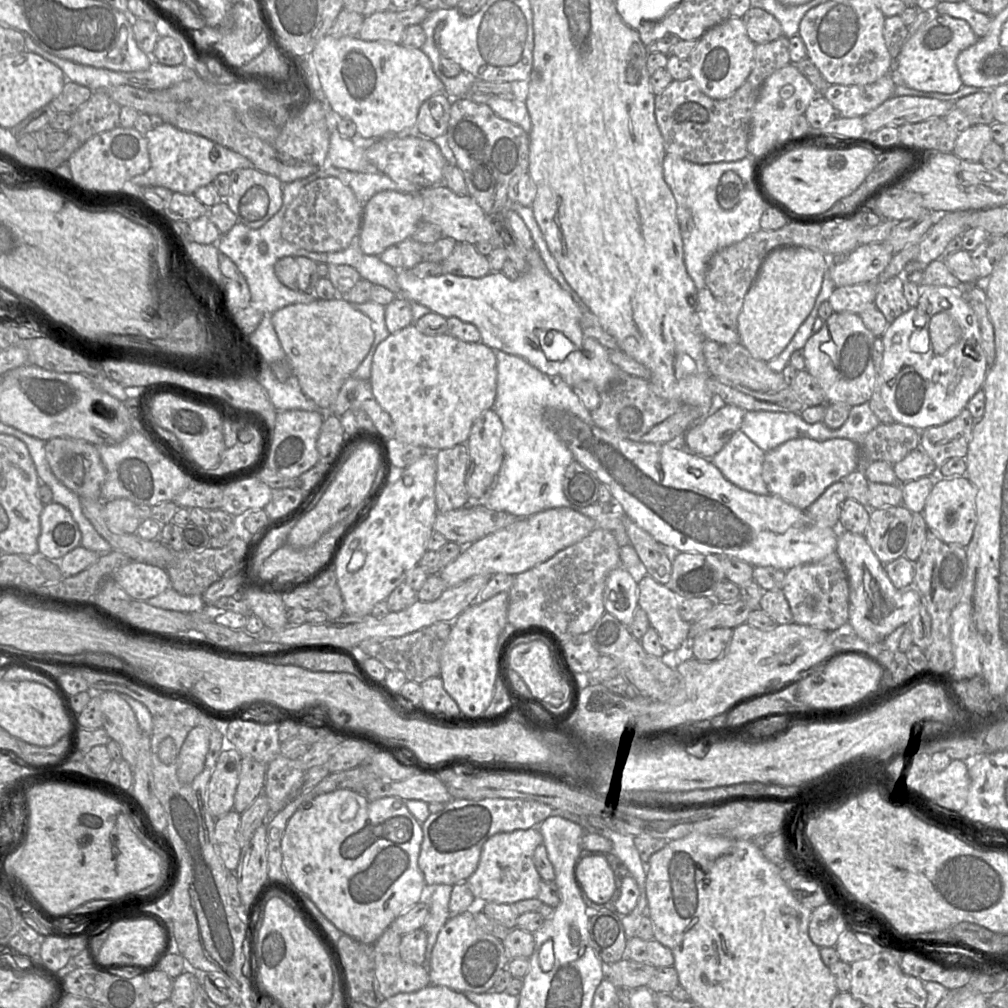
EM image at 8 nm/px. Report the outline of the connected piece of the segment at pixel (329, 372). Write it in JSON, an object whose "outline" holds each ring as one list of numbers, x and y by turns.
{"outline":[[338,296,311,303,285,306,271,315,271,322,303,393,322,411,329,411,344,382,368,354,374,332,371,320]]}

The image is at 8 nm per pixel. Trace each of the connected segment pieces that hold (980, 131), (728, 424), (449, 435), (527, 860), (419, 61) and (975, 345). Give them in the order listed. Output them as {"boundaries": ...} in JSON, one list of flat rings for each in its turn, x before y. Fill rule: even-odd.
{"boundaries":[[[971,125,958,134,953,154,965,161,980,162,982,151,991,140,989,125]],[[718,404,709,415,685,432,685,449,711,459,741,428,744,413,735,405]],[[410,324,407,327,390,333,376,348,373,355,370,383,372,393,379,405,390,415,396,430,396,438,399,440,414,445,420,446,427,451,436,452,442,449,452,448,458,444,466,444,470,434,471,427,477,418,486,410,492,409,496,397,496,382,497,382,497,361,495,351,490,347,480,342,464,342,449,333,428,336,419,331,415,324]],[[538,827,501,832,487,839,482,846,477,869,466,880,477,899,477,907,479,902,515,904,536,898,542,879,535,867,533,855,540,844,543,844,543,836]],[[327,34,317,42,311,55,331,108,354,123,358,137,378,137,415,126,423,102,437,93,444,93,443,83,420,48,365,41,358,35,334,37]],[[920,286,921,293,918,304,888,324,881,335,884,346,882,359,882,387,883,402,891,413,895,422,912,427,918,431,940,426,955,418,963,409,966,409,969,400,979,391,988,372,985,353,976,315,970,305,960,295,946,286],[918,312,923,312,926,323,922,328,914,325,913,319],[939,312,949,314,961,328,961,337,943,355,934,353,929,338,929,323,931,317]]]}

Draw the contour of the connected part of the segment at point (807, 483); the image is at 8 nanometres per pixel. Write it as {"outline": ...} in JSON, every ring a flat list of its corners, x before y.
{"outline":[[797,438,784,442,765,453,762,477,770,494,779,496,800,510,806,509,833,483,859,469,859,445,857,442,832,438,818,441]]}

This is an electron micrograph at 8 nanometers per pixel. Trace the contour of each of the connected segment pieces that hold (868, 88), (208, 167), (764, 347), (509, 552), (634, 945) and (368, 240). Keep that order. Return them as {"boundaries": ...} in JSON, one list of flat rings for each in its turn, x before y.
{"boundaries":[[[893,60,892,71,876,82,852,86,832,84,823,96,833,106,836,118,863,117,893,97,897,84,901,83,898,81,896,62]],[[156,122,145,137,148,142,150,168,130,180,134,186,158,186,167,188,173,193,193,195,200,187,212,184,219,174,253,168,252,162,246,157,208,138,183,131,166,122]],[[800,246,779,247,765,257,737,318,739,343,755,359,768,362,786,348,812,311,828,267,826,254]],[[552,508,500,529,463,547,460,555,443,567,439,575,447,587,454,587,476,575,505,573,518,575,549,560,559,551,581,541,596,528,593,519,567,508]],[[637,936,627,940,626,957,635,962,651,964,656,968,674,964,674,956,668,947,655,939,643,940]],[[393,190,373,195,365,204,360,228,360,249,367,255,379,256,388,247,411,238,417,225,422,221,423,201,418,193]]]}

